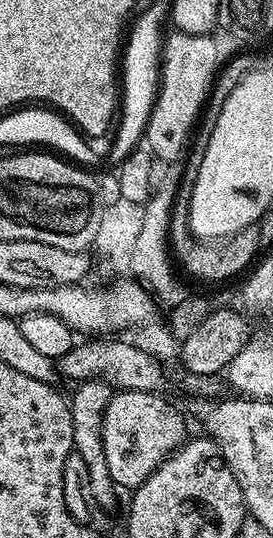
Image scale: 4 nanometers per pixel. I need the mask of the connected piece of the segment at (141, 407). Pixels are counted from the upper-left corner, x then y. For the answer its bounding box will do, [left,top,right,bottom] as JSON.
[103,390,184,491]

